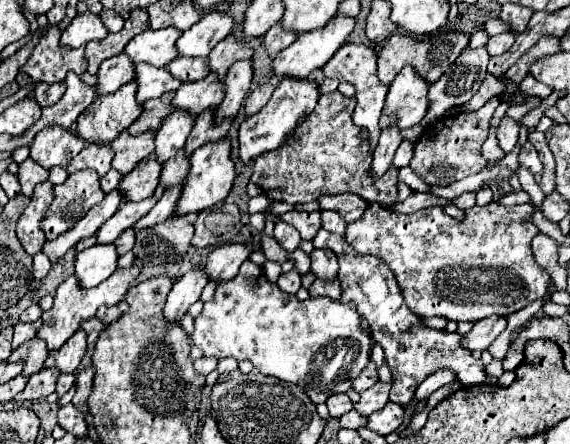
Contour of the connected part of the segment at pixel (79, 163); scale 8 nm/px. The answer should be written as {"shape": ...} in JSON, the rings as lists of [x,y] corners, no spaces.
{"shape":[[[87,144],[83,152],[79,152],[71,164],[67,166],[67,172],[77,172],[77,170],[95,170],[99,178],[111,170],[111,160],[113,152],[109,144]]]}

